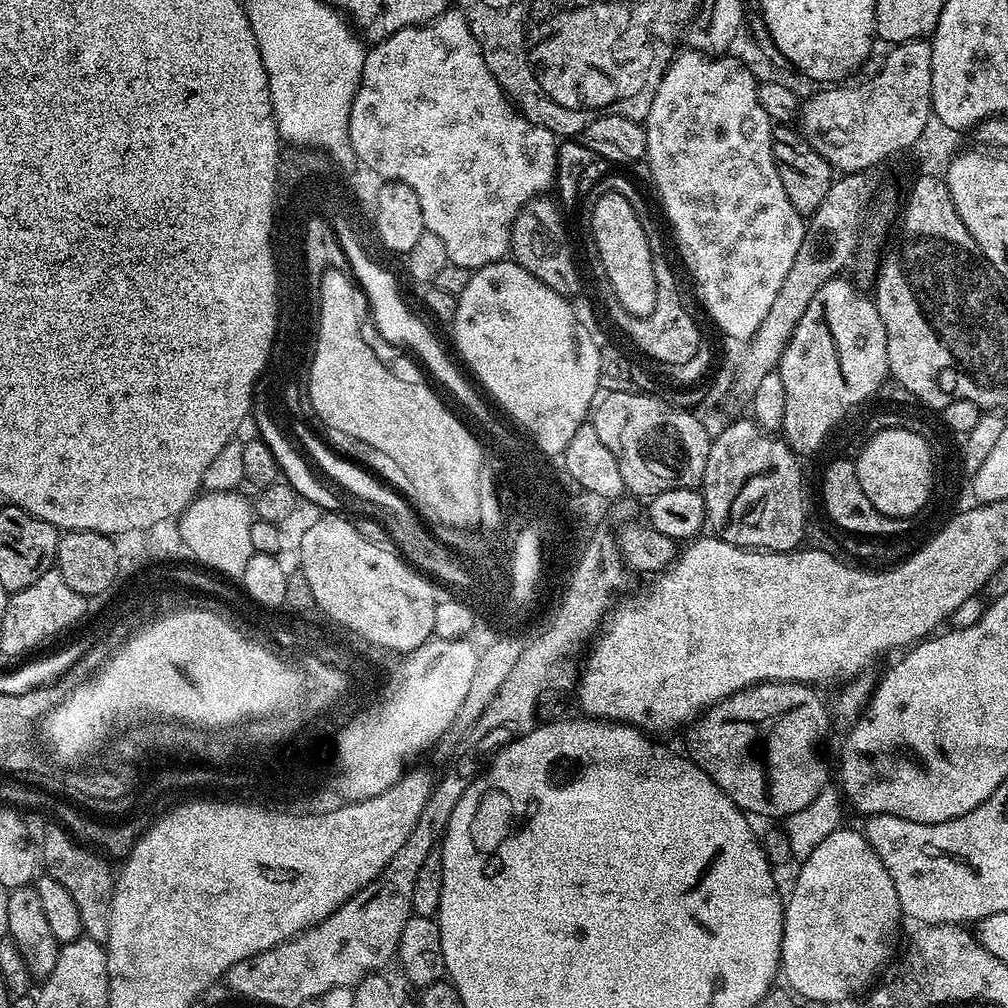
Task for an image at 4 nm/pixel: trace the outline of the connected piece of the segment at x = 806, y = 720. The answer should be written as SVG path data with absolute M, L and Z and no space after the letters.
M812 686L804 691L804 698L800 698L802 700L800 714L798 714L798 708L792 706L782 714L774 714L762 720L752 720L746 724L752 728L750 752L762 776L764 806L748 798L746 790L742 790L742 782L734 786L726 784L726 740L720 742L720 736L718 736L720 726L714 726L714 720L720 722L722 716L712 714L712 708L705 708L695 723L687 729L687 732L689 731L687 755L740 807L741 812L760 818L768 816L787 818L790 814L803 810L805 806L810 806L810 802L814 802L814 798L818 798L818 794L830 784L828 768L824 765L822 746L814 746L814 744L825 743L824 735L828 732L830 708L820 701L820 696L816 692L819 691Z

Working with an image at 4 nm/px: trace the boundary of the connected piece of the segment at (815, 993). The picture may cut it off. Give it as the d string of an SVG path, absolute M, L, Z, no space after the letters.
M841 826L836 829L830 838L825 840L814 849L814 854L810 854L799 865L800 873L796 876L796 885L792 888L792 893L787 893L786 903L784 905L784 937L780 947L780 967L782 976L785 976L787 987L792 989L799 997L803 996L814 1002L842 1002L850 996L858 993L860 990L865 991L872 979L877 979L876 971L887 962L892 956L892 951L896 948L896 935L900 932L900 920L902 913L900 903L898 902L898 893L894 891L894 881L890 879L890 874L886 874L886 866L882 866L882 858L874 854L874 850L869 846L868 839L864 836L863 831L847 826Z

